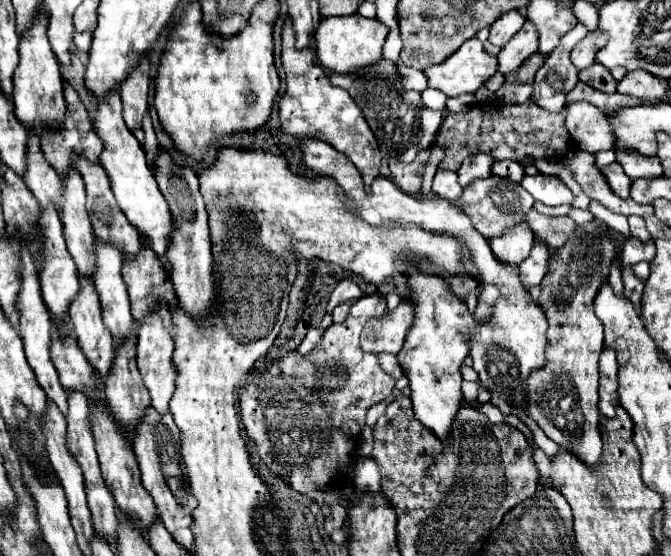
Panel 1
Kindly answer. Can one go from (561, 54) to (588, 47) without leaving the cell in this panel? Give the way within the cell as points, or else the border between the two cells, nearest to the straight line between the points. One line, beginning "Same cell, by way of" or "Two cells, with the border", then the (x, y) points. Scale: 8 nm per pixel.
Two cells, with the border (579, 70), (572, 63), (571, 52), (574, 50), (574, 47), (580, 41), (582, 41), (582, 39), (584, 39), (584, 37), (588, 36), (589, 32)

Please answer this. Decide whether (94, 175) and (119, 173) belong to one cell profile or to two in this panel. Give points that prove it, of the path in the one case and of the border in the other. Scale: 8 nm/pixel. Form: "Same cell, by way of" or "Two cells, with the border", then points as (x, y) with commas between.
Two cells, with the border (98, 163), (104, 167), (105, 172), (108, 174), (118, 207), (122, 209), (124, 215), (136, 226), (137, 232), (141, 235), (143, 241)

